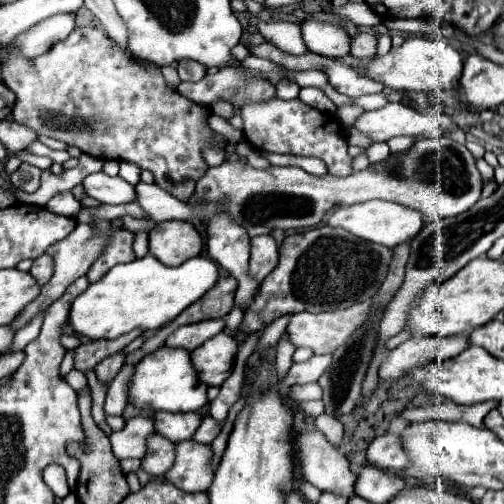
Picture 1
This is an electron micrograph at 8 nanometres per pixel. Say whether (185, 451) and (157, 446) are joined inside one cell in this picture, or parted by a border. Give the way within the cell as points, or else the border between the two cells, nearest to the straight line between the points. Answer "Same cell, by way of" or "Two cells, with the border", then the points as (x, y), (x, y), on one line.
Two cells, with the border (163, 478), (165, 476), (165, 473), (168, 472), (170, 468), (172, 468), (173, 461), (176, 461), (176, 443)

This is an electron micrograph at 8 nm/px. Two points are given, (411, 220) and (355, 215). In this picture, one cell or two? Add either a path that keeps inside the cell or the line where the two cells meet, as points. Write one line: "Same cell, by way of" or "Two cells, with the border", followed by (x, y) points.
Same cell, by way of (383, 215)

